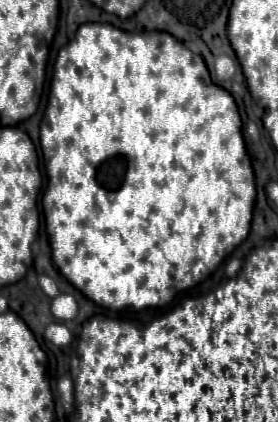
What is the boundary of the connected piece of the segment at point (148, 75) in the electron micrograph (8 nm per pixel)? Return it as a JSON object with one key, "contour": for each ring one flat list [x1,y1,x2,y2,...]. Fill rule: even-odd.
{"contour":[[101,23,81,25,77,37,57,55,39,139,47,171,47,189,43,193,41,205,51,243,51,259,55,261,63,277,97,305,113,311,123,307,165,307,175,299,179,291,191,289,197,283,205,281,219,267,219,263,249,235,251,209,255,201,255,179,251,159,241,135,241,117,237,105,231,93,211,81,203,57,191,53,169,33,123,33,111,25]]}

